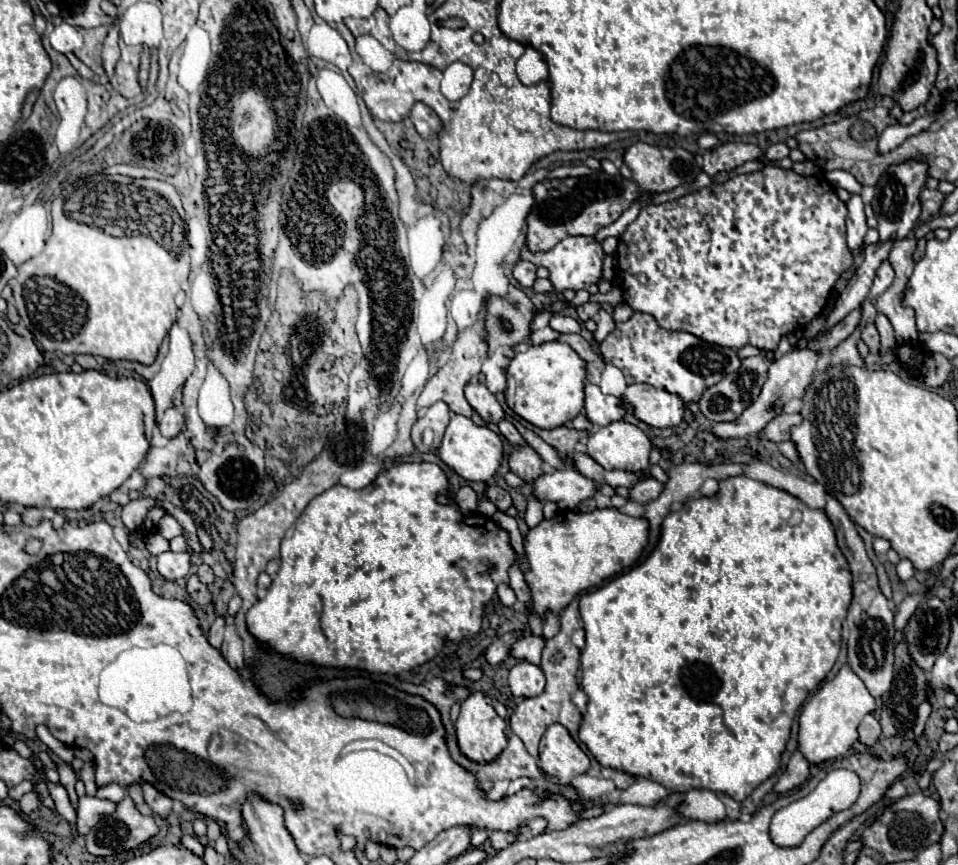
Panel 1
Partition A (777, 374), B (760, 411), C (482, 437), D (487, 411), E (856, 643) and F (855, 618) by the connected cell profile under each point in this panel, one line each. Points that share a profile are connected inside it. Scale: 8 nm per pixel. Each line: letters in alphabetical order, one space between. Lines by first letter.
A B
C
D
E F

